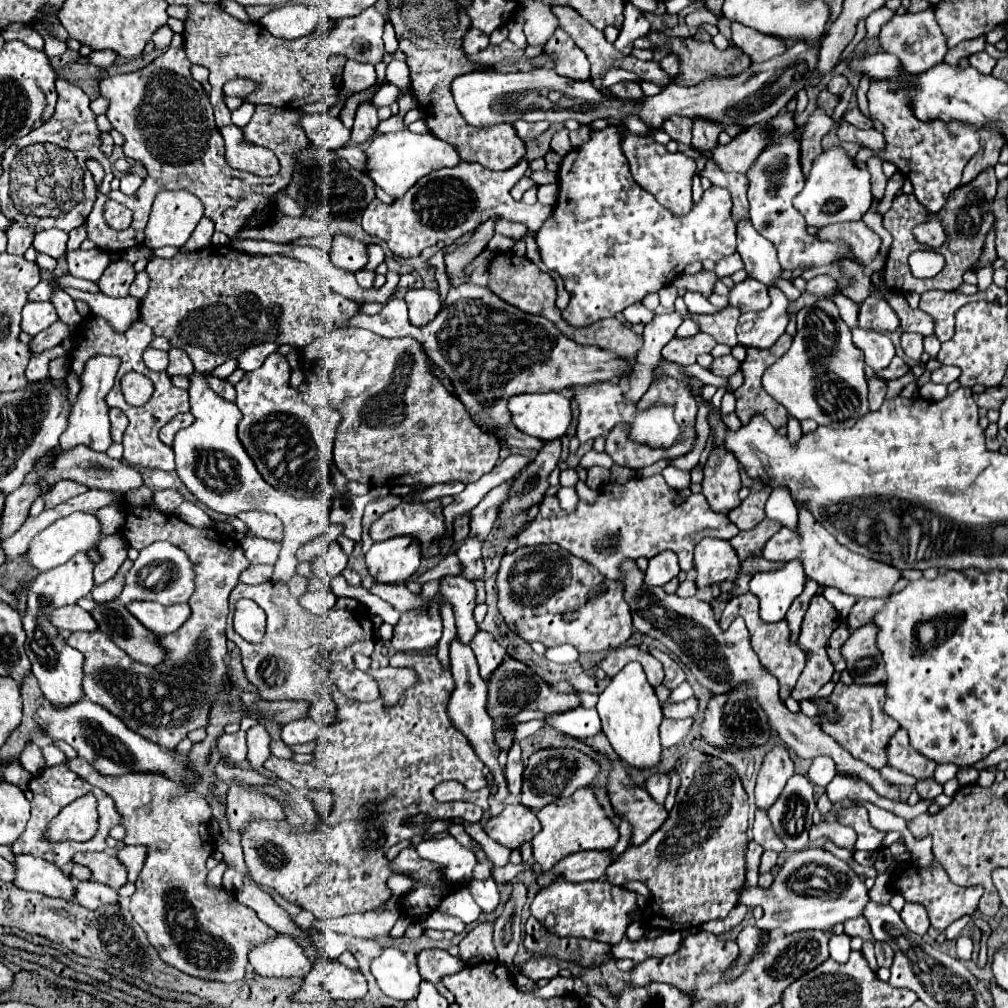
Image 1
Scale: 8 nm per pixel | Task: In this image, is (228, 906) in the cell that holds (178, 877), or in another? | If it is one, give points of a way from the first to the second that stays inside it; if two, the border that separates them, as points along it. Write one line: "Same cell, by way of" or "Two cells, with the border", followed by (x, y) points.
Same cell, by way of (197, 903)

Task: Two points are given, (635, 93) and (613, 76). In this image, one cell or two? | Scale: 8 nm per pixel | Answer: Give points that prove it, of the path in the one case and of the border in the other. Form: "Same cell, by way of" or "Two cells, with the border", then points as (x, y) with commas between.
Two cells, with the border (610, 88), (613, 87), (615, 84), (621, 82), (636, 82), (637, 84), (640, 84)

